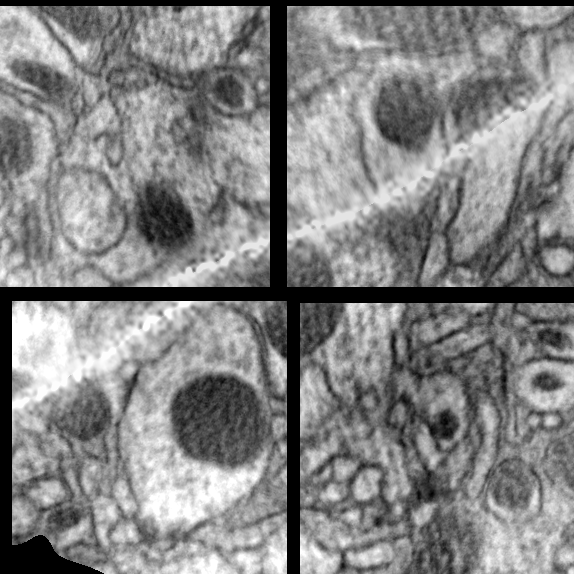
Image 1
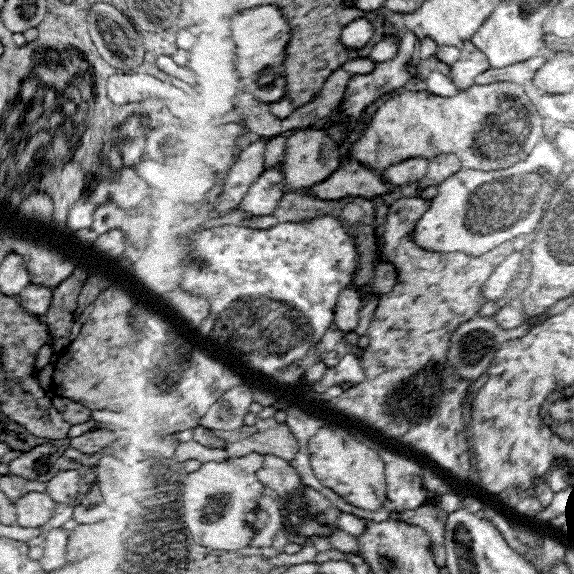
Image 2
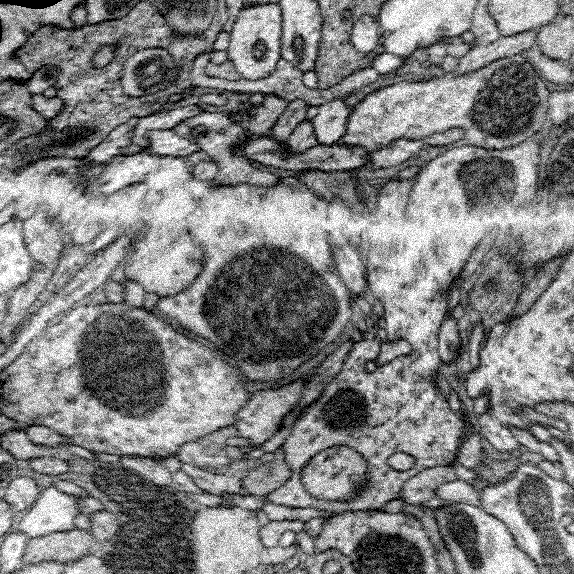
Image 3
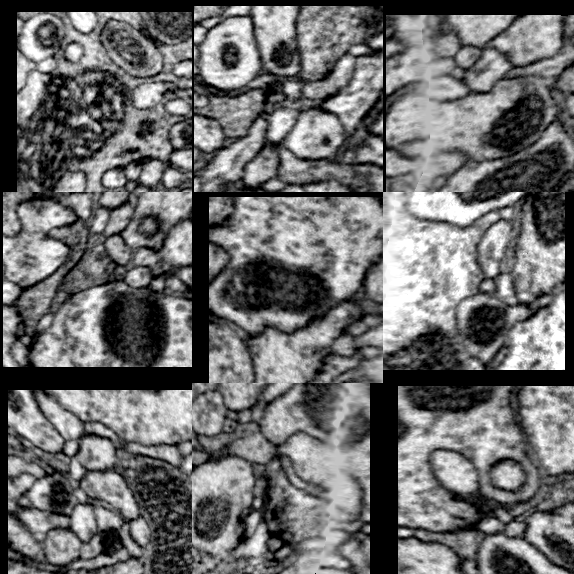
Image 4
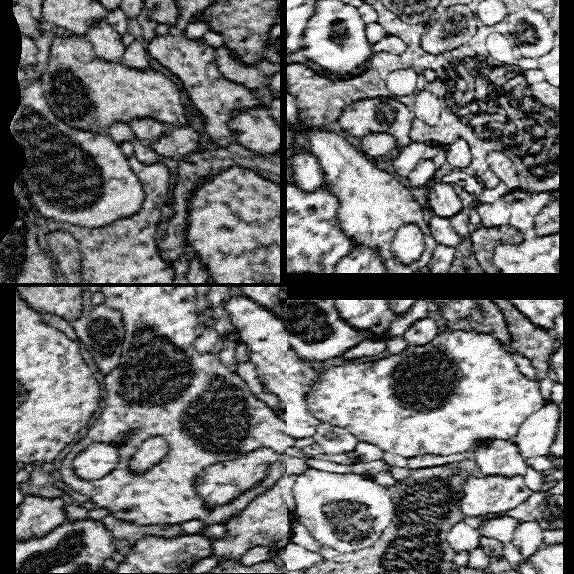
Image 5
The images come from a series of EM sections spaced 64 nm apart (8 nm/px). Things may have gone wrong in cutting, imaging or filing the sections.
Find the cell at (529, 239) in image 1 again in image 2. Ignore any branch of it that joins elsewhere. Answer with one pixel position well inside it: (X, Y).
(363, 66)

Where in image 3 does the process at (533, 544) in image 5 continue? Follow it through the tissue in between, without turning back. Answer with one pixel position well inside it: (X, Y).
(20, 494)

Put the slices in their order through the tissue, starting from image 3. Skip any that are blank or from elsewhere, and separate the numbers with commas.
3, 1, 2, 4, 5

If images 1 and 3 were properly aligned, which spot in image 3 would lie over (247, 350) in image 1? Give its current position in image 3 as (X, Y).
(199, 364)

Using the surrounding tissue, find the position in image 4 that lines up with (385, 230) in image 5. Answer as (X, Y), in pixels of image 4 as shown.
(173, 211)

